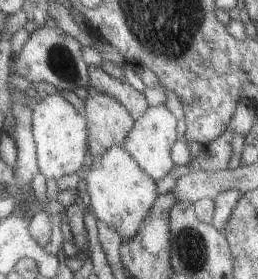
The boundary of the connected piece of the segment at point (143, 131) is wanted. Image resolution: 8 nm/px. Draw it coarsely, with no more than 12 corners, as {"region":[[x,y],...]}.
{"region":[[166,104],[134,121],[123,144],[154,181],[171,174],[182,120]]}

